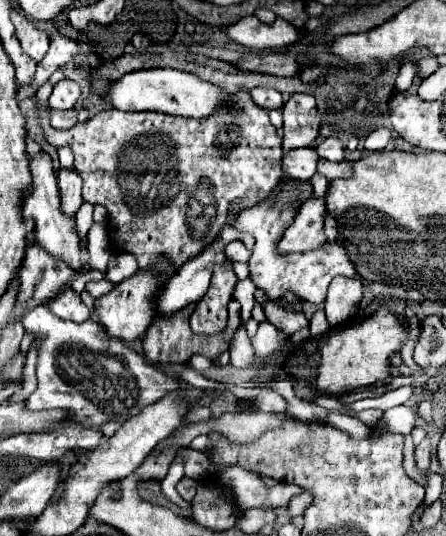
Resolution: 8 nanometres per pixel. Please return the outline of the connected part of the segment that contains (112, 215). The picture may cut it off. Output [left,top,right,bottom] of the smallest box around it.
[36,90,284,272]

